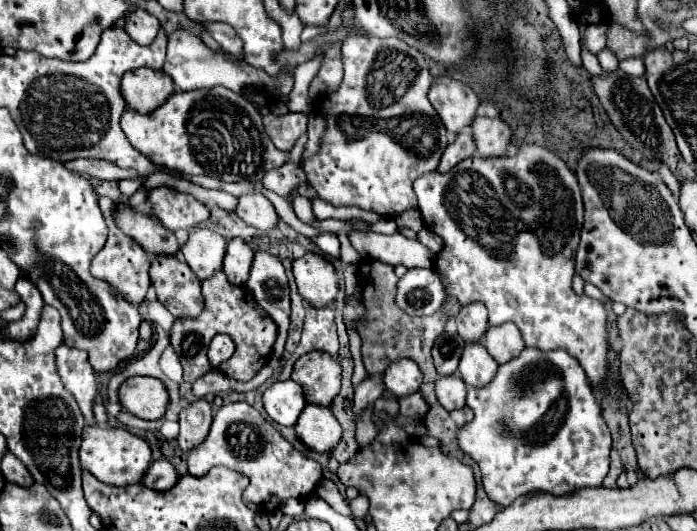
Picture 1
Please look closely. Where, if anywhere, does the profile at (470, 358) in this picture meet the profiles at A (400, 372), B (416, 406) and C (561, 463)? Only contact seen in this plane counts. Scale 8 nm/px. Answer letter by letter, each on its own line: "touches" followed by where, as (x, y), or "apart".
A: apart
B: apart
C: touches (488, 383)

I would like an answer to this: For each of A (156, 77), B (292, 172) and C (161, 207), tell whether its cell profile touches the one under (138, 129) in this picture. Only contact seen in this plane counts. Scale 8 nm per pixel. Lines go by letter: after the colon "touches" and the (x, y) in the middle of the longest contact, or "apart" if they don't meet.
A: touches (150, 111)
B: touches (278, 167)
C: apart

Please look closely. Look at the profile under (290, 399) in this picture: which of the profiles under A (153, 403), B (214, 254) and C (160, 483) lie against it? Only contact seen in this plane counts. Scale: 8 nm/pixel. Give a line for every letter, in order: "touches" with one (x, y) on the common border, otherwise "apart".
A: apart
B: apart
C: apart

